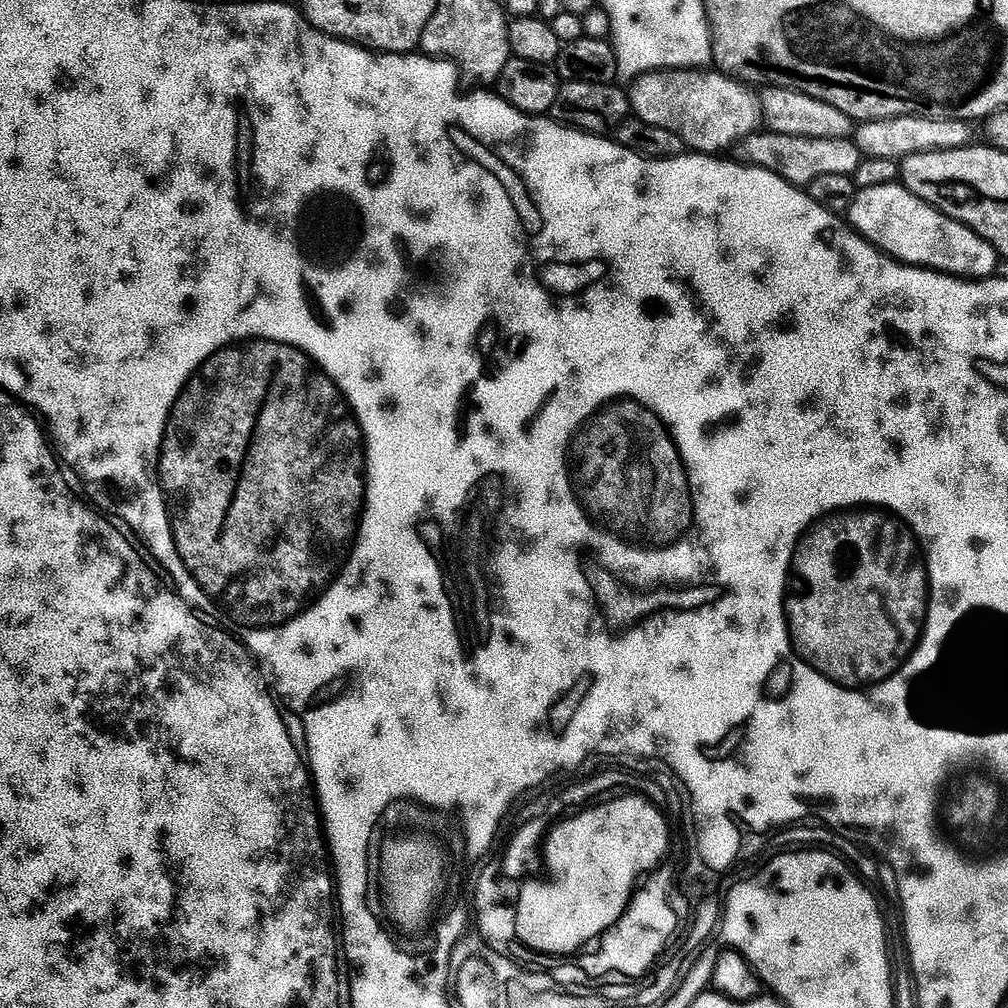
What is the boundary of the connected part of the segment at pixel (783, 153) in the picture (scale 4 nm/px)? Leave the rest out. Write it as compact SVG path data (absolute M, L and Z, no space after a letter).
M761 131L748 137L745 143L743 159L749 165L765 168L778 178L782 178L793 186L807 186L814 178L823 178L826 174L846 174L855 177L862 165L862 157L858 146L851 139L819 140L818 138L802 138L781 132Z

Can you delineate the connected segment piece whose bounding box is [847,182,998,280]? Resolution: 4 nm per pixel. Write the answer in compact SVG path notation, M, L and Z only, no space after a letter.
M903 183L859 189L847 219L868 243L902 264L970 280L987 280L997 275L998 253L989 240L984 240L965 224L942 215L908 191Z

